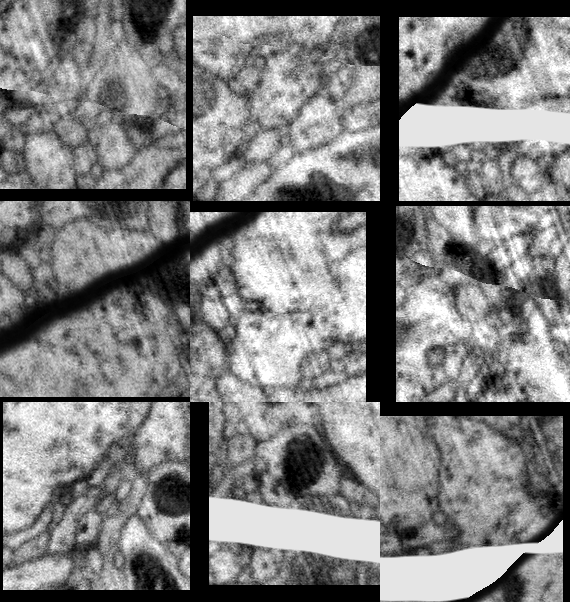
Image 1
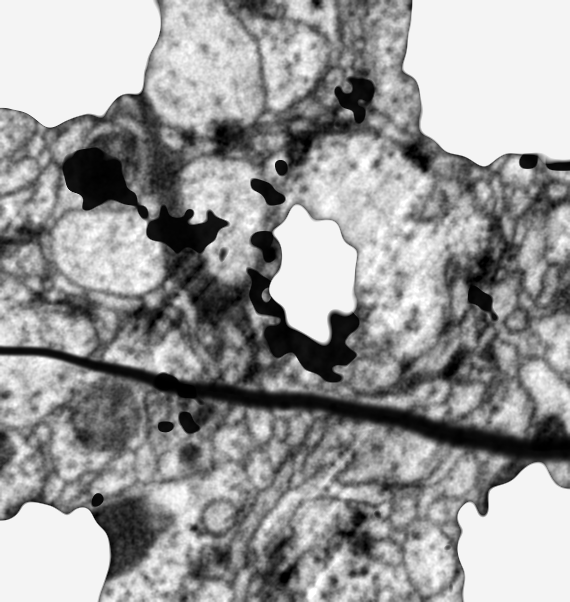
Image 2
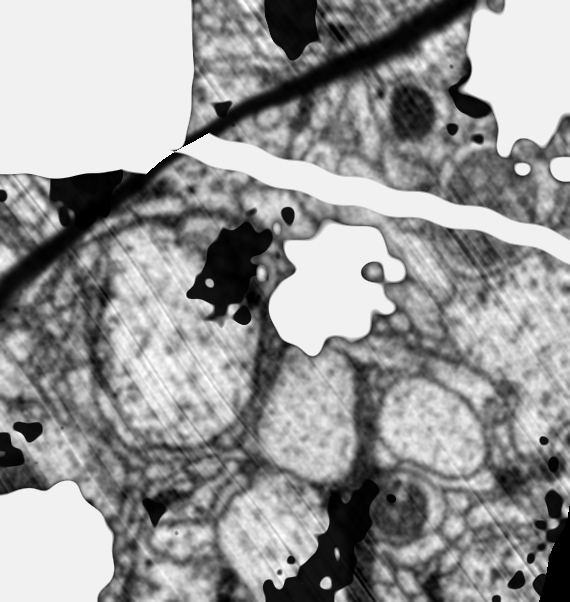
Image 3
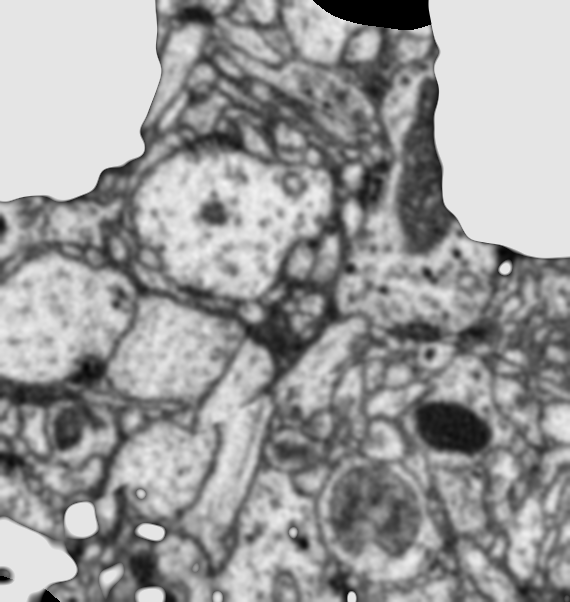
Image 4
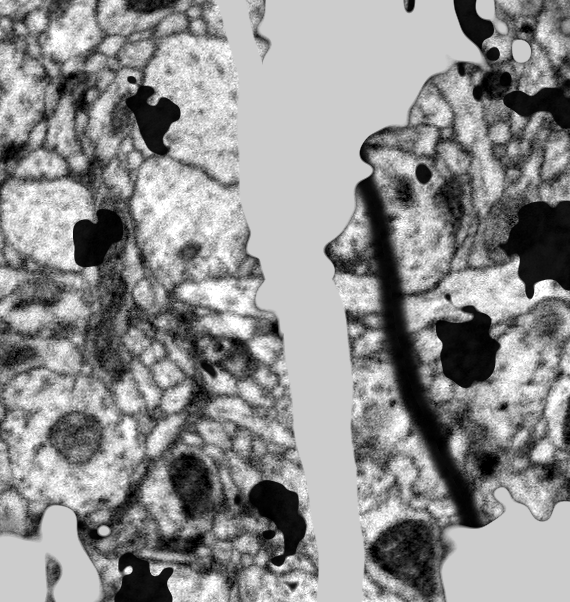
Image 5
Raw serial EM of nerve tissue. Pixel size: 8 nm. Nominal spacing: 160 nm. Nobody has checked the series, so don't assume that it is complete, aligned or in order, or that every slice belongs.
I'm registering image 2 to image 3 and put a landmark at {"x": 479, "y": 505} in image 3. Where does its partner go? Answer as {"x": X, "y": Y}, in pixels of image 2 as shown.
{"x": 34, "y": 188}

